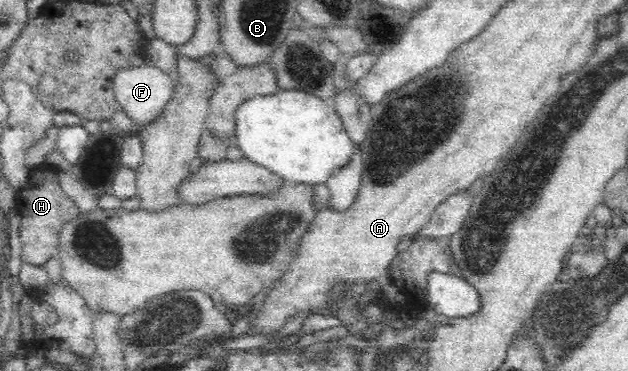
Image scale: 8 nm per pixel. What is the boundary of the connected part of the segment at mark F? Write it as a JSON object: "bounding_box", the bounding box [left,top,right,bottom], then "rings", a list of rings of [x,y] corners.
{"bounding_box":[114,64,177,125],"rings":[[[153,64],[121,70],[114,82],[115,93],[122,109],[141,125],[157,120],[157,117],[163,113],[165,107],[173,99],[177,87],[167,71]]]}

